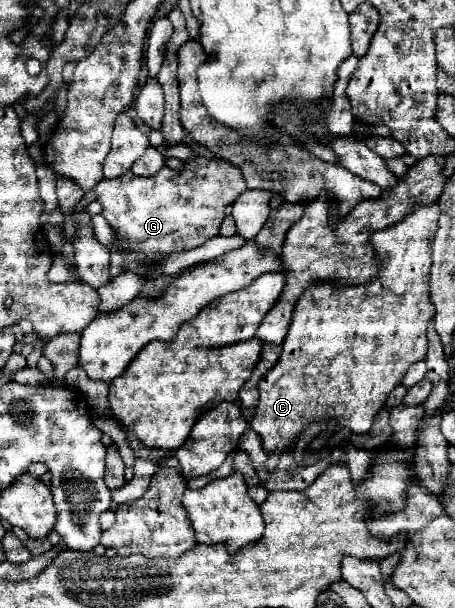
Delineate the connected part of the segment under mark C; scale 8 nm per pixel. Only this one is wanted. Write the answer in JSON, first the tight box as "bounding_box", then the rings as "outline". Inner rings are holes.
{"bounding_box":[251,205,439,453],"outline":[[[427,205],[427,207],[415,207],[415,211],[411,215],[407,215],[401,223],[393,225],[393,227],[387,227],[383,231],[377,231],[371,235],[371,245],[377,249],[377,255],[379,259],[383,261],[381,265],[381,271],[379,271],[379,277],[365,283],[365,285],[353,285],[353,287],[335,287],[333,283],[321,283],[321,281],[313,281],[307,291],[299,297],[299,303],[295,305],[295,315],[293,315],[293,321],[291,321],[291,327],[289,327],[289,333],[285,337],[285,343],[283,343],[283,353],[279,357],[279,361],[275,363],[273,369],[269,369],[265,373],[265,377],[259,381],[259,401],[257,401],[257,407],[255,407],[255,413],[253,413],[253,419],[251,419],[251,429],[261,437],[263,441],[263,449],[267,453],[285,453],[285,451],[291,451],[297,447],[297,441],[299,437],[303,435],[305,427],[309,423],[323,423],[323,421],[331,421],[335,419],[337,426],[324,427],[319,433],[314,435],[316,438],[319,435],[334,433],[342,429],[348,429],[352,434],[365,435],[369,433],[371,429],[371,423],[375,419],[375,415],[385,407],[385,401],[389,397],[389,393],[401,385],[403,381],[403,375],[407,371],[407,367],[411,363],[417,363],[421,359],[425,359],[425,353],[427,353],[427,337],[425,337],[425,329],[427,329],[427,323],[433,319],[433,313],[435,313],[435,307],[431,303],[431,295],[429,295],[429,277],[431,277],[431,243],[433,243],[433,235],[437,231],[437,219],[439,219],[439,205]]]}

